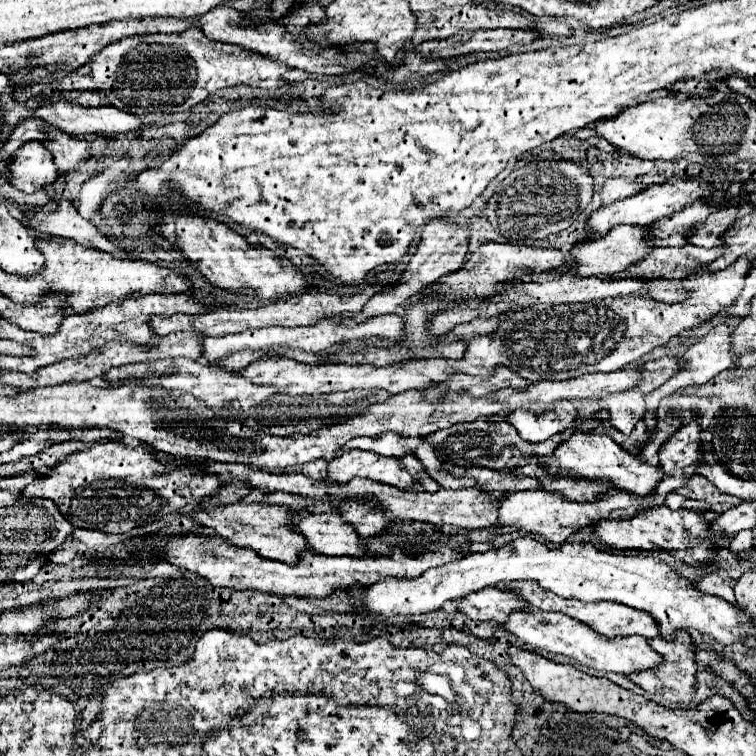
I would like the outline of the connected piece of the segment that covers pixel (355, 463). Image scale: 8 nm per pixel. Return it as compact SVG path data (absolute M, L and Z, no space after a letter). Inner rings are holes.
M352 449L342 457L328 461L328 479L346 483L352 477L366 477L402 489L414 487L414 477L398 459L382 457L360 449Z

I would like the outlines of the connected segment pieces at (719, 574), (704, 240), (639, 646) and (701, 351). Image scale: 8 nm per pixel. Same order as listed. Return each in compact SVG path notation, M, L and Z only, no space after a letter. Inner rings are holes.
M718 569L710 575L706 575L702 581L696 583L696 589L702 593L710 593L716 597L726 599L728 603L734 603L734 591L732 591L732 579L728 577L726 569Z
M730 207L730 209L712 213L706 221L702 221L702 225L698 225L698 229L694 229L694 233L690 233L688 243L696 247L704 247L704 249L718 247L722 243L724 231L736 219L736 213L738 213L738 207Z
M516 611L510 613L504 629L512 635L516 635L520 641L528 643L532 649L540 651L552 651L552 653L562 653L566 657L576 659L584 667L594 667L602 671L614 671L614 673L624 673L630 675L634 671L642 669L652 669L662 663L662 657L650 649L648 639L640 635L628 635L628 637L602 637L582 621L576 621L572 617L566 617L564 613L550 613L550 611Z
M724 323L712 327L702 339L698 339L694 345L690 345L690 347L684 351L684 355L680 357L680 371L678 371L672 379L668 379L662 387L658 387L658 389L646 393L644 399L646 399L646 413L648 413L648 415L644 415L644 423L646 423L646 429L648 429L648 431L654 431L654 429L656 429L656 415L654 415L654 413L656 413L656 409L658 409L658 403L660 403L666 395L672 395L672 393L676 393L678 389L688 387L688 385L704 385L706 381L710 381L710 379L716 377L718 373L730 369L730 365L734 363L734 353L732 353L732 349L730 349L730 337L732 337L732 331L730 331Z

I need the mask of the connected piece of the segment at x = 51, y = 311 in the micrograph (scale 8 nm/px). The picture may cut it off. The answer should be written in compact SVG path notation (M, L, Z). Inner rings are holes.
M48 295L40 303L14 303L14 323L24 331L36 331L44 335L58 333L58 327L66 313L66 295Z

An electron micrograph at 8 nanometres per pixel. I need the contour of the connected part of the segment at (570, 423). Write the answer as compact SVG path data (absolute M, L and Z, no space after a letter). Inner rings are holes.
M558 401L552 407L546 405L520 407L514 413L510 413L506 421L514 425L514 429L520 433L522 439L538 443L574 427L576 417L578 411L570 401Z

